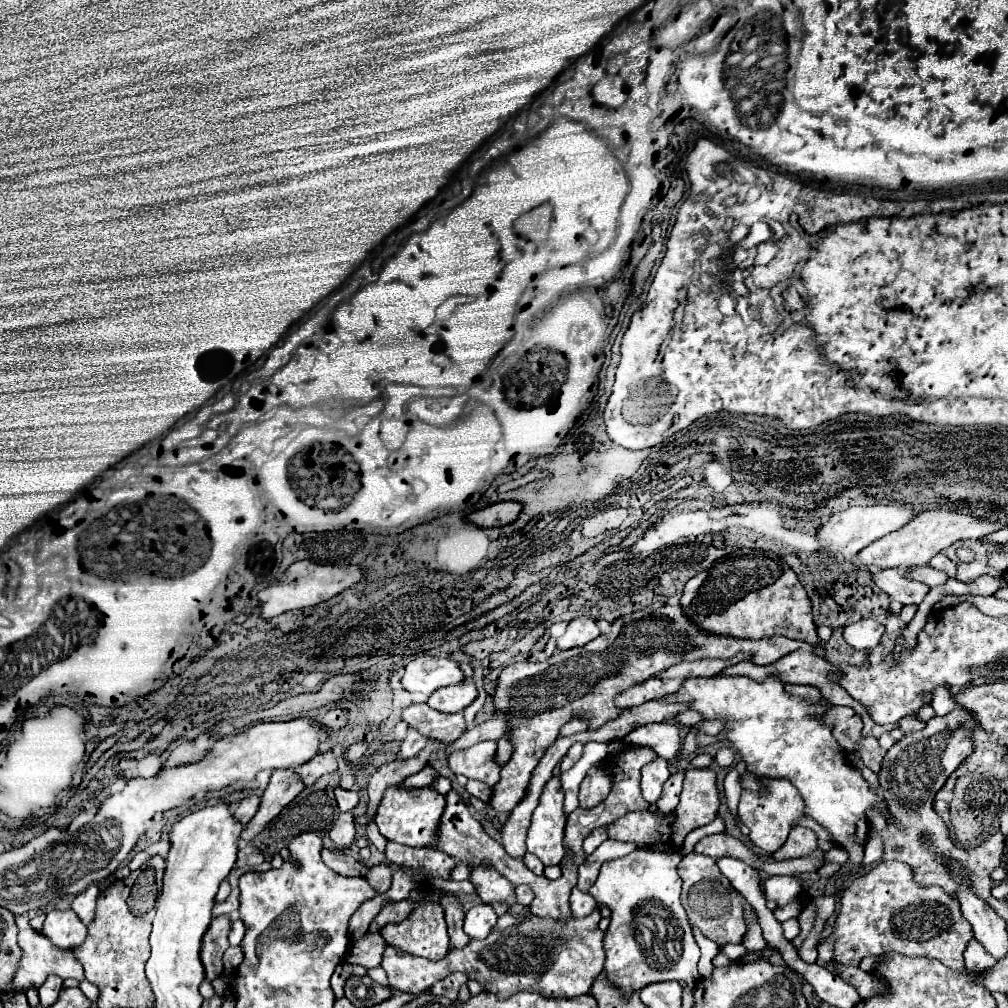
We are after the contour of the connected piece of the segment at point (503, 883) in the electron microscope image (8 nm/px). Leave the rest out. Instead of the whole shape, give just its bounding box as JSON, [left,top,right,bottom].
[471,866,529,914]

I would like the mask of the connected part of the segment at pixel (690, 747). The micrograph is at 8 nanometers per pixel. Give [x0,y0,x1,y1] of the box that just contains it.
[677,732,697,760]

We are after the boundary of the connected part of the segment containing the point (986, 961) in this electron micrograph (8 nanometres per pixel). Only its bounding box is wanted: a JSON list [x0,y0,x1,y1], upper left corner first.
[965,938,995,974]

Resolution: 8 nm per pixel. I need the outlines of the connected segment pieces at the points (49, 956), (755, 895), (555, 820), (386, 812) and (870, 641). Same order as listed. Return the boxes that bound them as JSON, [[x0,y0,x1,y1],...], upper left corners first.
[[9,913,83,992],[717,858,767,916],[527,776,565,866],[375,784,445,848],[843,618,885,652]]

